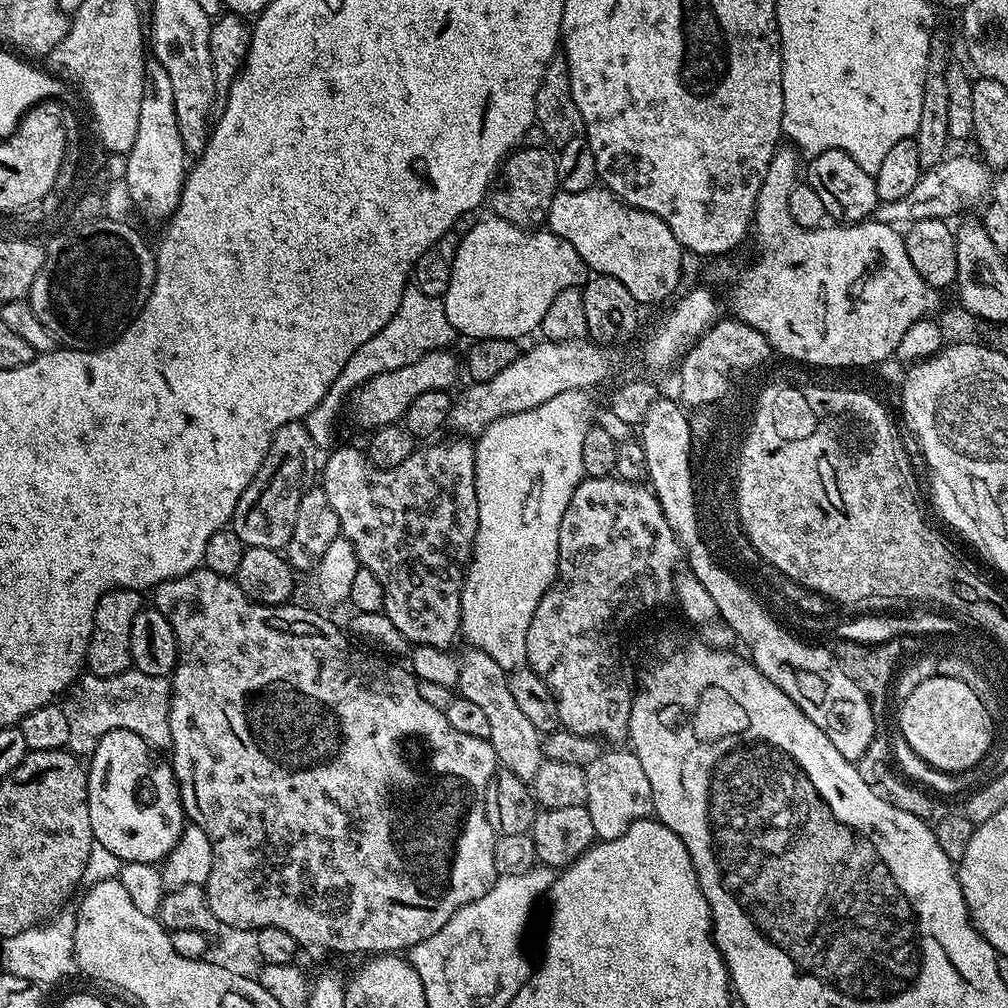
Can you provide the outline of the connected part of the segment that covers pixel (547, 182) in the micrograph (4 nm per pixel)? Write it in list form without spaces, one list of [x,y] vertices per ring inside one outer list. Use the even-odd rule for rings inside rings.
[[[523,148],[513,151],[500,165],[490,188],[491,211],[514,226],[536,230],[547,225],[550,206],[558,191],[556,156],[544,148]]]

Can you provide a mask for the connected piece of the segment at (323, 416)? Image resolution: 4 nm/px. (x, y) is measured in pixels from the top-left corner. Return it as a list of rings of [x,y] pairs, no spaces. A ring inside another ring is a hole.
[[[414,286],[405,288],[402,302],[398,302],[398,310],[394,310],[390,322],[386,322],[386,326],[382,326],[382,330],[378,330],[378,334],[374,334],[370,342],[362,342],[362,346],[358,346],[358,350],[350,354],[350,362],[342,366],[342,374],[334,378],[322,402],[318,402],[318,406],[314,406],[314,410],[310,410],[310,414],[304,417],[302,422],[310,438],[317,446],[328,443],[331,445],[333,443],[331,442],[332,431],[336,428],[336,415],[339,414],[343,404],[345,407],[346,401],[356,389],[378,374],[393,372],[402,366],[410,366],[410,362],[418,362],[418,358],[431,352],[451,349],[455,340],[458,340],[458,334],[454,326],[450,326],[450,318],[446,318],[443,299],[430,294],[422,294],[422,290]]]

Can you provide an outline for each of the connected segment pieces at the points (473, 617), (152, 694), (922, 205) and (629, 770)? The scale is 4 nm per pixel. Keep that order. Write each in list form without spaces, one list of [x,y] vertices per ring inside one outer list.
[[[566,390],[550,398],[550,402],[498,418],[474,440],[478,530],[472,539],[472,558],[460,586],[460,630],[471,647],[490,654],[505,670],[525,663],[526,630],[530,630],[538,602],[542,602],[546,590],[557,578],[558,526],[562,526],[562,514],[566,514],[574,490],[585,479],[582,441],[594,412],[588,396],[591,395],[584,390]]]
[[[135,670],[114,674],[113,676],[81,675],[68,689],[66,699],[62,704],[66,718],[70,722],[70,742],[67,751],[77,758],[91,757],[93,750],[96,748],[97,740],[102,739],[107,732],[115,728],[130,730],[134,734],[138,734],[138,738],[146,741],[151,748],[167,749],[172,743],[170,726],[168,725],[168,698],[171,695],[172,685],[169,677],[166,676],[151,676]]]
[[[952,154],[938,166],[927,169],[906,198],[898,198],[889,204],[881,203],[874,213],[875,219],[881,224],[907,226],[919,220],[948,220],[955,212],[963,213],[964,204],[972,204],[988,192],[990,169],[983,160],[972,156]]]
[[[606,750],[584,769],[586,807],[600,840],[618,838],[635,820],[647,820],[653,815],[652,791],[642,770],[642,762],[638,762],[635,752],[631,750],[616,751],[620,750]]]

